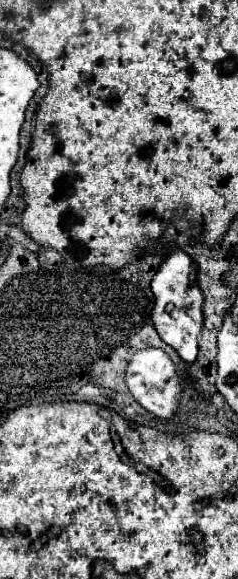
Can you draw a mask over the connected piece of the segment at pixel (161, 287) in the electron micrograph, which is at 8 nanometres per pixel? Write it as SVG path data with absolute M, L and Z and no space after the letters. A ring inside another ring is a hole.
M173 250L167 260L159 266L159 272L155 274L151 282L151 290L155 294L155 306L153 306L153 324L155 330L159 332L161 340L167 342L177 354L181 356L183 362L191 364L197 358L197 336L203 328L203 314L201 314L201 304L203 304L203 294L195 282L195 266L193 260L181 252Z

